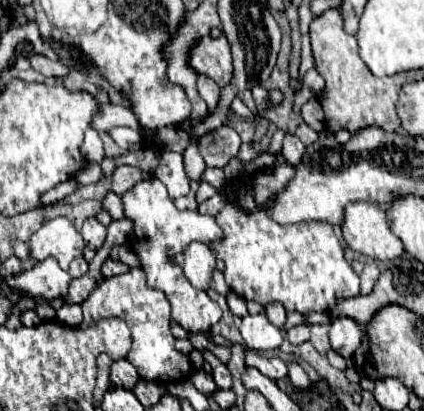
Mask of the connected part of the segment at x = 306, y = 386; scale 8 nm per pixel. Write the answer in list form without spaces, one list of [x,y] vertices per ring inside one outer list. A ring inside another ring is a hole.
[[[288,362],[288,374],[290,374],[290,382],[292,382],[294,388],[298,388],[298,390],[310,390],[310,388],[312,388],[312,380],[310,380],[308,374],[300,368],[300,364]]]

